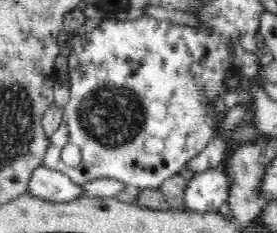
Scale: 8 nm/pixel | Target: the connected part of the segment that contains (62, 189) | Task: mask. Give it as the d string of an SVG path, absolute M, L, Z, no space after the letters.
M44 164L33 170L28 178L27 192L50 202L71 202L83 194L80 185L75 184L66 174Z

